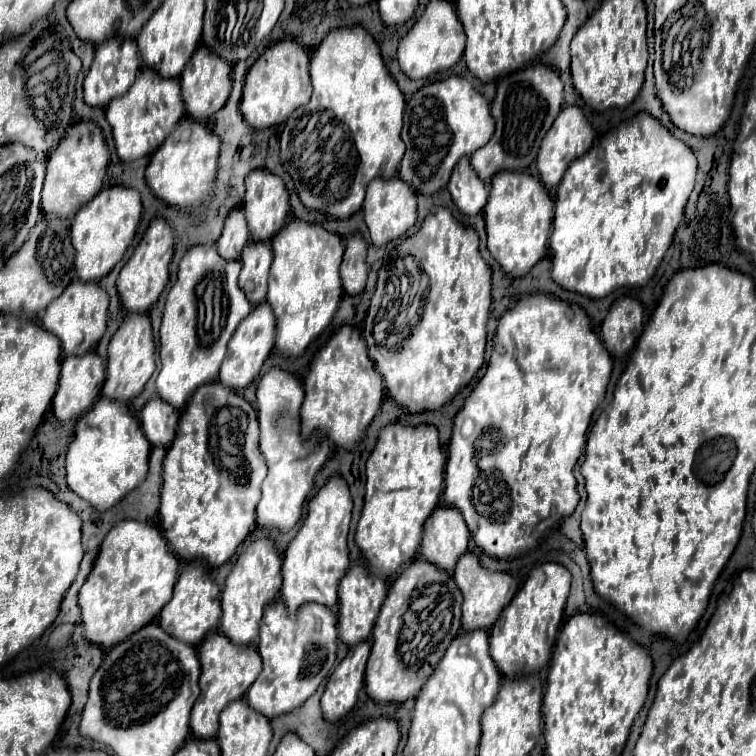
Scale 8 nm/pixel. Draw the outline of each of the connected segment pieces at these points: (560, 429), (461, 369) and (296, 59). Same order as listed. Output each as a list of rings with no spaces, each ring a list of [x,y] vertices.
[[[528,295],[528,297],[520,299],[510,311],[506,311],[500,317],[500,323],[498,323],[498,329],[494,335],[494,351],[492,351],[488,369],[454,419],[454,433],[452,433],[452,441],[448,445],[446,487],[444,487],[444,501],[462,513],[472,539],[486,555],[490,555],[494,559],[510,559],[510,557],[518,557],[526,551],[532,551],[540,545],[544,535],[556,523],[560,523],[564,517],[570,517],[574,513],[580,495],[576,491],[576,477],[572,471],[574,471],[578,457],[584,451],[586,431],[590,427],[592,413],[602,403],[602,399],[606,395],[610,373],[612,373],[612,357],[602,347],[602,341],[596,337],[596,333],[590,329],[590,319],[578,305],[568,305],[568,303],[564,303],[556,297],[550,297],[550,295]]]
[[[444,207],[428,215],[418,233],[398,249],[400,253],[412,255],[420,269],[428,275],[428,295],[432,295],[432,301],[428,297],[424,303],[422,319],[412,327],[412,335],[404,339],[400,347],[388,349],[378,345],[372,337],[374,317],[378,315],[384,293],[384,289],[380,289],[382,285],[378,285],[362,333],[368,345],[368,355],[384,379],[388,397],[412,415],[420,411],[434,411],[450,403],[482,367],[488,339],[486,323],[490,317],[492,271],[478,251],[478,235],[458,223]]]
[[[278,41],[270,45],[262,57],[252,65],[246,75],[242,91],[242,115],[254,129],[268,129],[286,123],[286,119],[298,107],[310,101],[310,77],[308,77],[308,53],[296,41]]]

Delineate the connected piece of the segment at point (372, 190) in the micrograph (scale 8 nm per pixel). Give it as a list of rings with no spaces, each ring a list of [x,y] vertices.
[[[392,177],[390,181],[374,179],[368,185],[362,211],[364,211],[364,221],[368,225],[374,247],[382,247],[392,239],[404,235],[416,223],[416,195],[412,193],[410,185],[400,181],[400,177]]]

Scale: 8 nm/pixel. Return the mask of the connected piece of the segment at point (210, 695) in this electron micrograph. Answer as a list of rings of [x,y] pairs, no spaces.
[[[218,631],[208,633],[196,651],[198,651],[198,659],[200,659],[200,679],[198,679],[200,695],[192,709],[190,727],[192,727],[194,737],[214,739],[218,733],[218,717],[220,717],[222,709],[228,703],[244,697],[246,689],[250,689],[250,685],[254,683],[254,677],[258,677],[258,673],[260,673],[262,661],[254,647],[234,645]]]

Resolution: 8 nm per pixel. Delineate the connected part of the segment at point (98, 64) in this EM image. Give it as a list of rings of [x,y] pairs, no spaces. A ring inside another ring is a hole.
[[[110,37],[102,45],[96,47],[96,55],[92,67],[84,79],[84,101],[90,107],[106,107],[114,97],[120,97],[134,83],[136,75],[142,69],[142,61],[138,55],[138,47],[134,39],[128,37]]]

